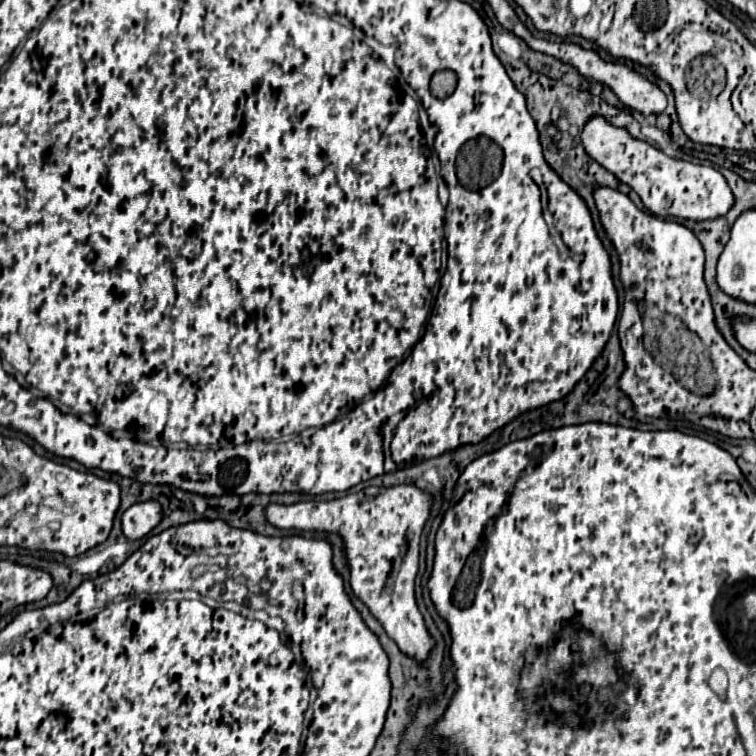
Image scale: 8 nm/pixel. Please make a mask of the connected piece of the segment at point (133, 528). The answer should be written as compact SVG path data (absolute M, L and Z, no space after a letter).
M156 500L132 504L122 514L122 532L128 540L140 540L162 520L162 508Z

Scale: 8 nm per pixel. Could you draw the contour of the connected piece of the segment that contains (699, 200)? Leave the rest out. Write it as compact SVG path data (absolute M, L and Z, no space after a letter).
M600 114L588 118L588 122L584 124L582 144L590 158L594 158L598 164L610 170L620 182L628 184L640 196L644 206L656 216L710 220L716 216L724 216L734 204L732 190L718 170L670 158L662 150L650 146L648 142L632 138L626 128L610 124Z

